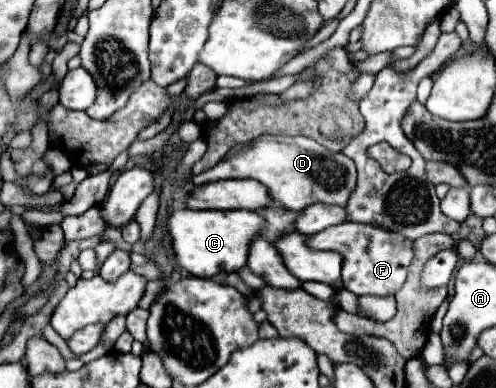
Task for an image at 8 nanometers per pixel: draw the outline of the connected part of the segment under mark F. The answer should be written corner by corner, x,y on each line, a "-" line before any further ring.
344,222
344,224
330,226
322,232
310,234
304,240
306,240
308,248
336,250
344,256
344,266
342,266
344,288
358,294
358,296
396,294
402,288
402,284
406,282
408,266
412,262
412,242
398,232
382,230
380,226

